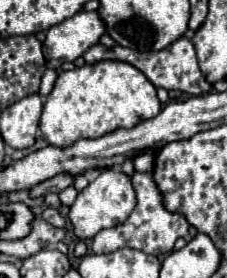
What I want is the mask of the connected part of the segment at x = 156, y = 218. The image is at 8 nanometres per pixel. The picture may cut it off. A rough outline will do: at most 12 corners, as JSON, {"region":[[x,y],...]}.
{"region":[[134,172],[134,212],[94,236],[92,252],[162,256],[188,234],[152,172]]}

